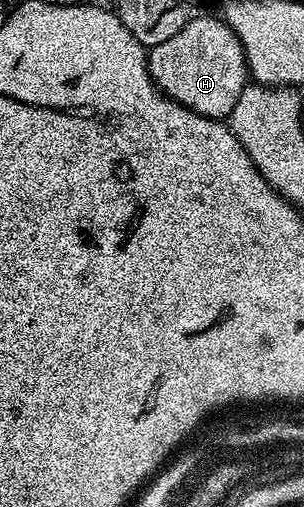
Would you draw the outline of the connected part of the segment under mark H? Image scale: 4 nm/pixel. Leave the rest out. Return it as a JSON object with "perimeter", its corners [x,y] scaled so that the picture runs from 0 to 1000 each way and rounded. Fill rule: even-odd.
{"perimeter":[[[628,32],[615,39],[605,53],[592,53],[592,61],[579,61],[579,69],[566,69],[566,77],[539,77],[539,85],[490,91],[480,107],[480,130],[493,142],[493,152],[507,160],[510,172],[546,191],[563,191],[579,203],[592,203],[605,211],[618,211],[632,219],[645,219],[664,231],[701,231],[707,235],[753,233],[763,211],[776,211],[776,195],[789,195],[789,187],[816,174],[816,138],[809,132],[809,105],[796,97],[789,77],[770,67],[770,57],[750,53],[740,39],[727,32],[707,34],[638,34]]]}

